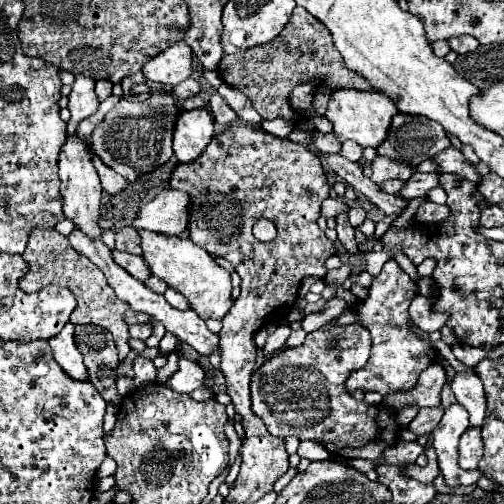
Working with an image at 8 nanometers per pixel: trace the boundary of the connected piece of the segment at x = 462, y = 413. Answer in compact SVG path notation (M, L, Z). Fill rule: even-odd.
M454 403L446 409L442 421L432 431L434 449L438 457L438 469L448 487L475 484L482 476L479 470L464 471L458 467L458 439L468 429L468 411Z

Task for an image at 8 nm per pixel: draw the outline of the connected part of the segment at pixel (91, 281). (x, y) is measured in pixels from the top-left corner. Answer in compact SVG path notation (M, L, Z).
M36 229L36 231L30 231L28 235L28 245L26 245L26 251L22 253L26 265L28 265L28 273L20 279L20 289L26 291L26 293L34 293L46 285L60 285L60 287L68 287L78 305L72 313L72 323L78 325L78 323L92 323L92 325L100 325L104 329L108 329L112 335L114 335L114 343L120 351L120 363L126 359L126 355L130 353L130 347L128 347L128 325L124 323L122 315L124 311L128 309L126 303L122 303L112 287L106 283L106 277L104 273L90 261L86 259L84 255L80 255L78 251L72 249L72 245L68 243L68 239L64 235L60 235L56 229Z

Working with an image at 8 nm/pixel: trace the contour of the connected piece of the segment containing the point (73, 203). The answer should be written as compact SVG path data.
M76 133L68 135L66 143L60 149L58 163L60 163L60 193L64 197L62 211L66 219L70 219L78 231L90 235L90 239L100 239L104 233L104 229L100 227L102 187L100 187L98 173L94 171L94 165L92 165L92 155L88 151L88 139L78 137Z

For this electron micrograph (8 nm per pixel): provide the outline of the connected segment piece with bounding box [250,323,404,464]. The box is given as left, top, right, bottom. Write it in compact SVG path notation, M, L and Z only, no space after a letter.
M326 325L314 333L306 335L302 347L286 347L266 359L252 373L252 409L264 421L270 435L286 439L298 437L300 441L314 441L326 447L332 455L340 455L344 459L368 459L377 464L384 451L398 443L402 433L402 425L398 425L398 413L388 405L368 405L366 401L356 401L346 391L346 379L352 371L362 369L370 355L370 333L366 327L354 325Z

